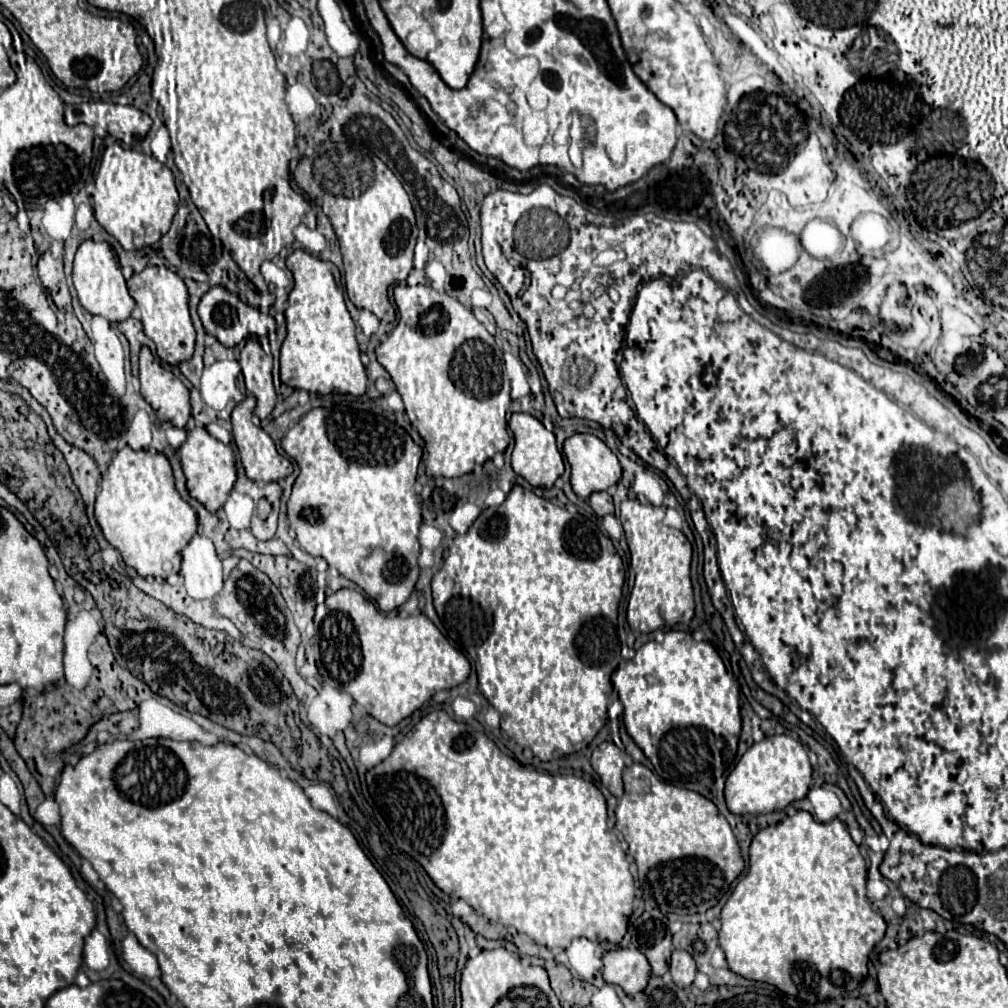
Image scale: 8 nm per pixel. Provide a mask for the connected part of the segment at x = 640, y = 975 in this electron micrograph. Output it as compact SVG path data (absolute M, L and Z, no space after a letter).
M628 947L612 949L604 953L602 961L604 981L620 985L626 991L626 995L636 995L648 985L650 963L640 951L632 951Z

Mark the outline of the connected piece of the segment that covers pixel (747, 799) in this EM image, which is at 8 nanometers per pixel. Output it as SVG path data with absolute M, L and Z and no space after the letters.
M774 735L774 737L764 737L760 743L754 743L736 763L732 773L726 777L724 796L730 813L742 815L742 813L772 813L772 811L782 811L788 807L792 801L804 799L808 789L810 789L810 779L812 779L812 765L808 759L808 753L804 751L802 743L790 735Z

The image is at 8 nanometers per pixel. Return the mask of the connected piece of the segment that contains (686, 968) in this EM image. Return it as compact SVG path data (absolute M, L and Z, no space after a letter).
M674 951L670 959L670 973L678 987L688 987L696 977L696 963L688 951Z

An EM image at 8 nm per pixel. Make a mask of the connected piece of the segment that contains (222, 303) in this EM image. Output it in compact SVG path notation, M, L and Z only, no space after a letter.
M214 285L202 295L202 299L198 303L198 317L202 319L206 333L214 335L224 347L236 347L242 339L246 339L248 335L254 335L257 336L264 352L267 355L271 354L268 331L276 331L275 319L269 314L263 314L258 309L243 303L226 287Z

